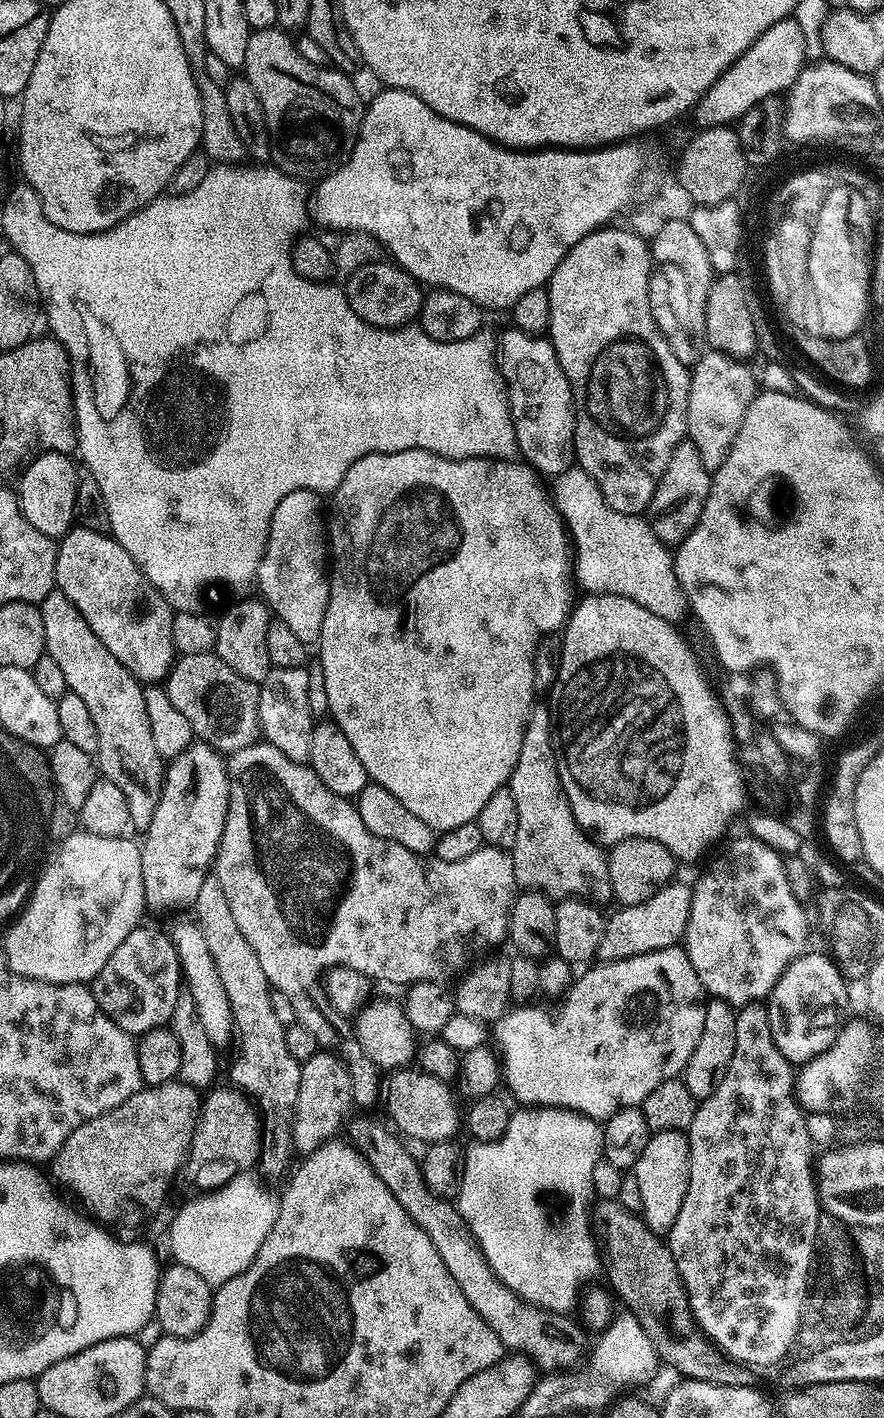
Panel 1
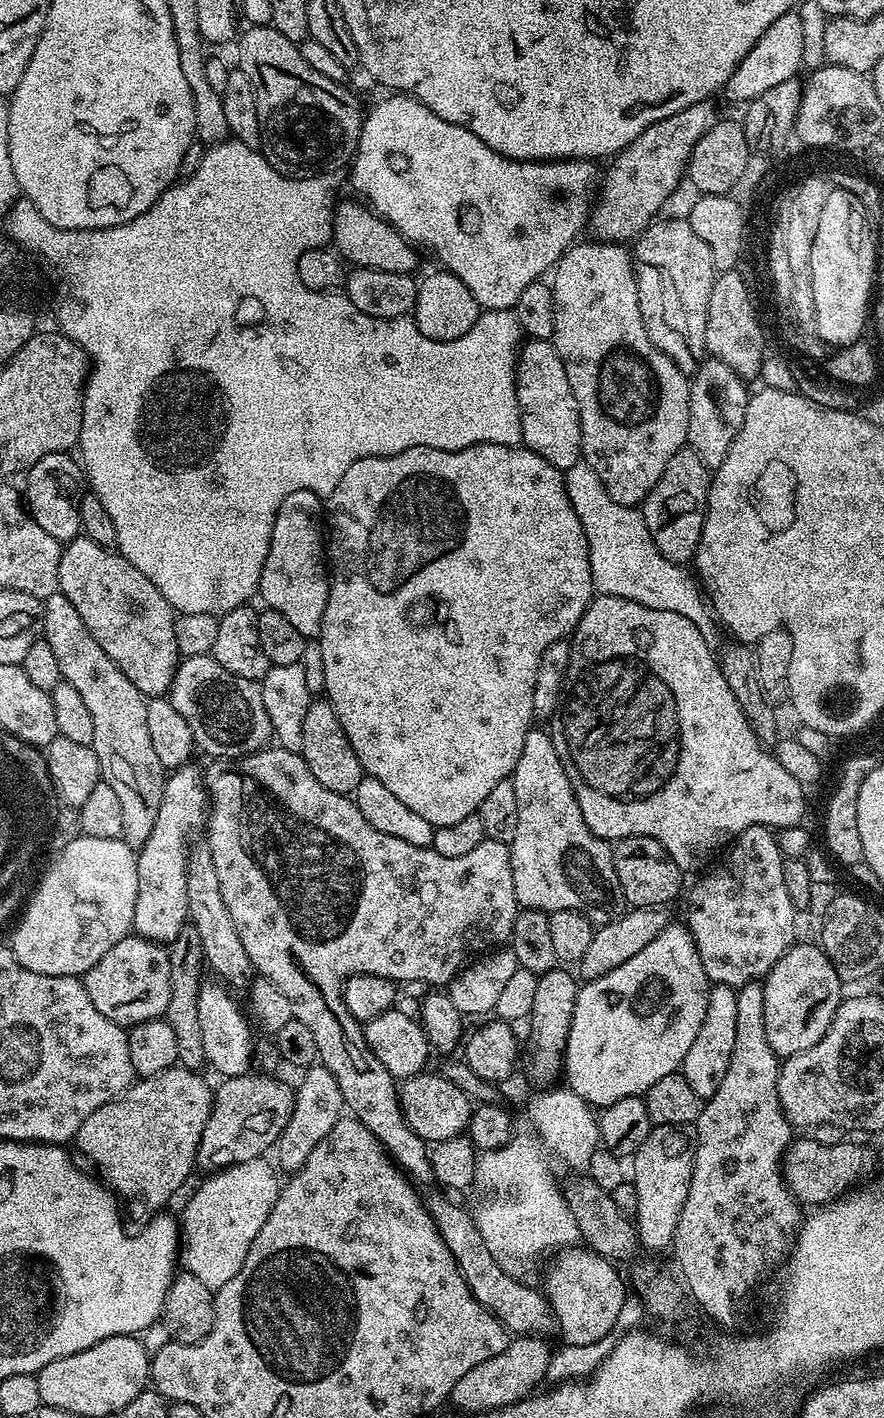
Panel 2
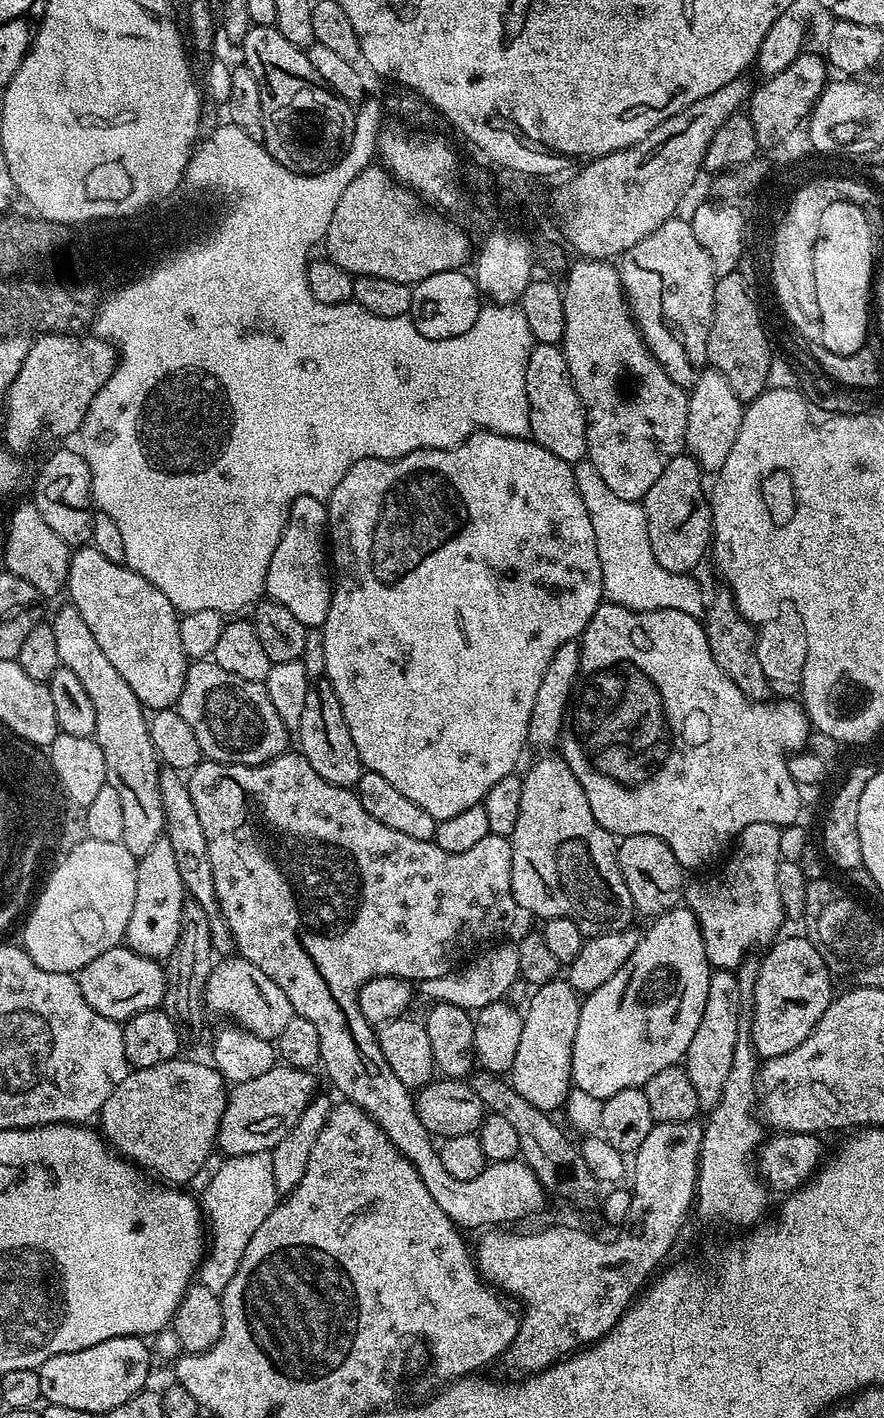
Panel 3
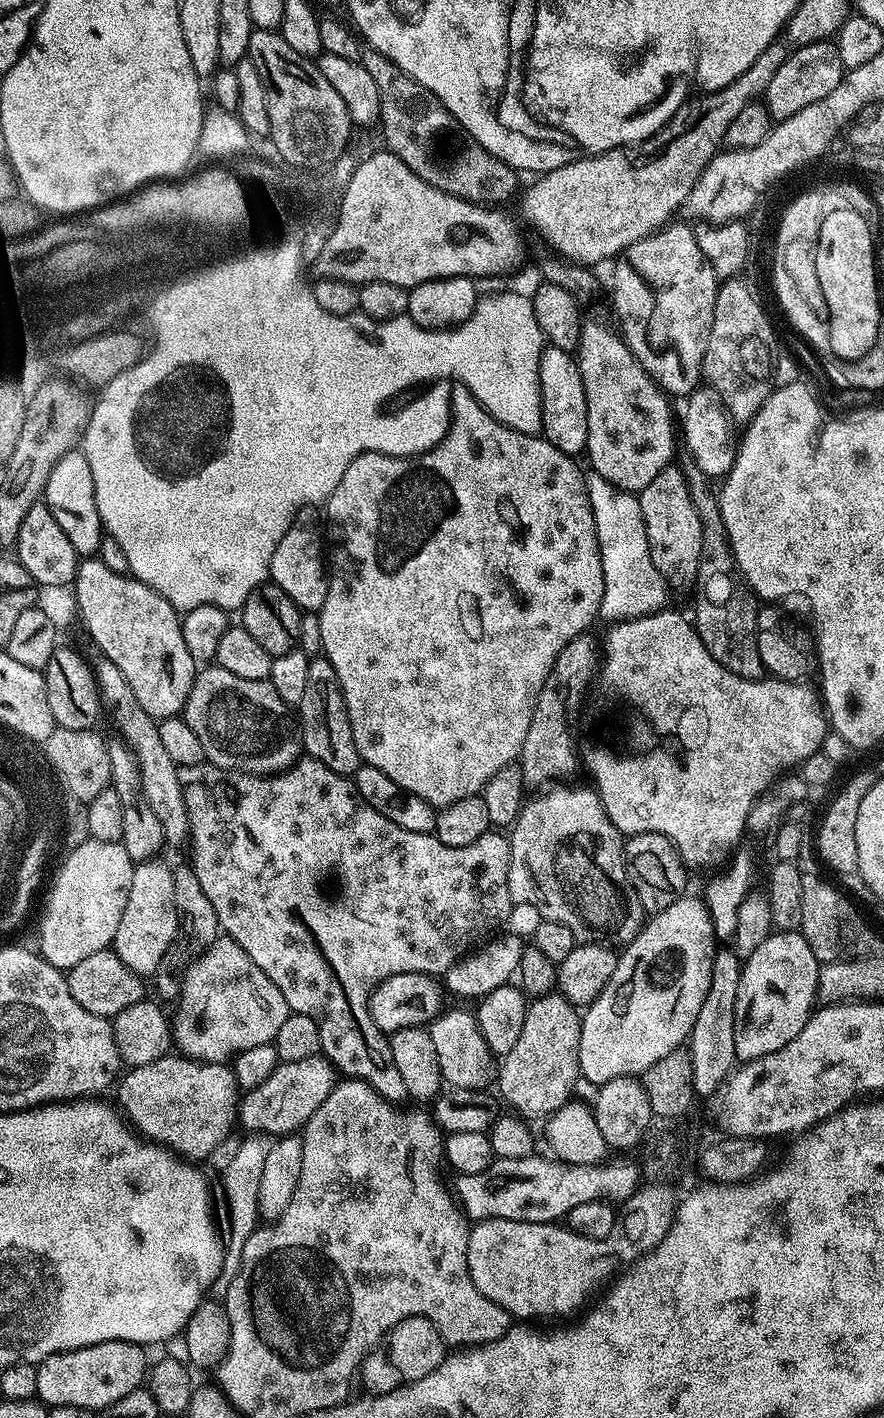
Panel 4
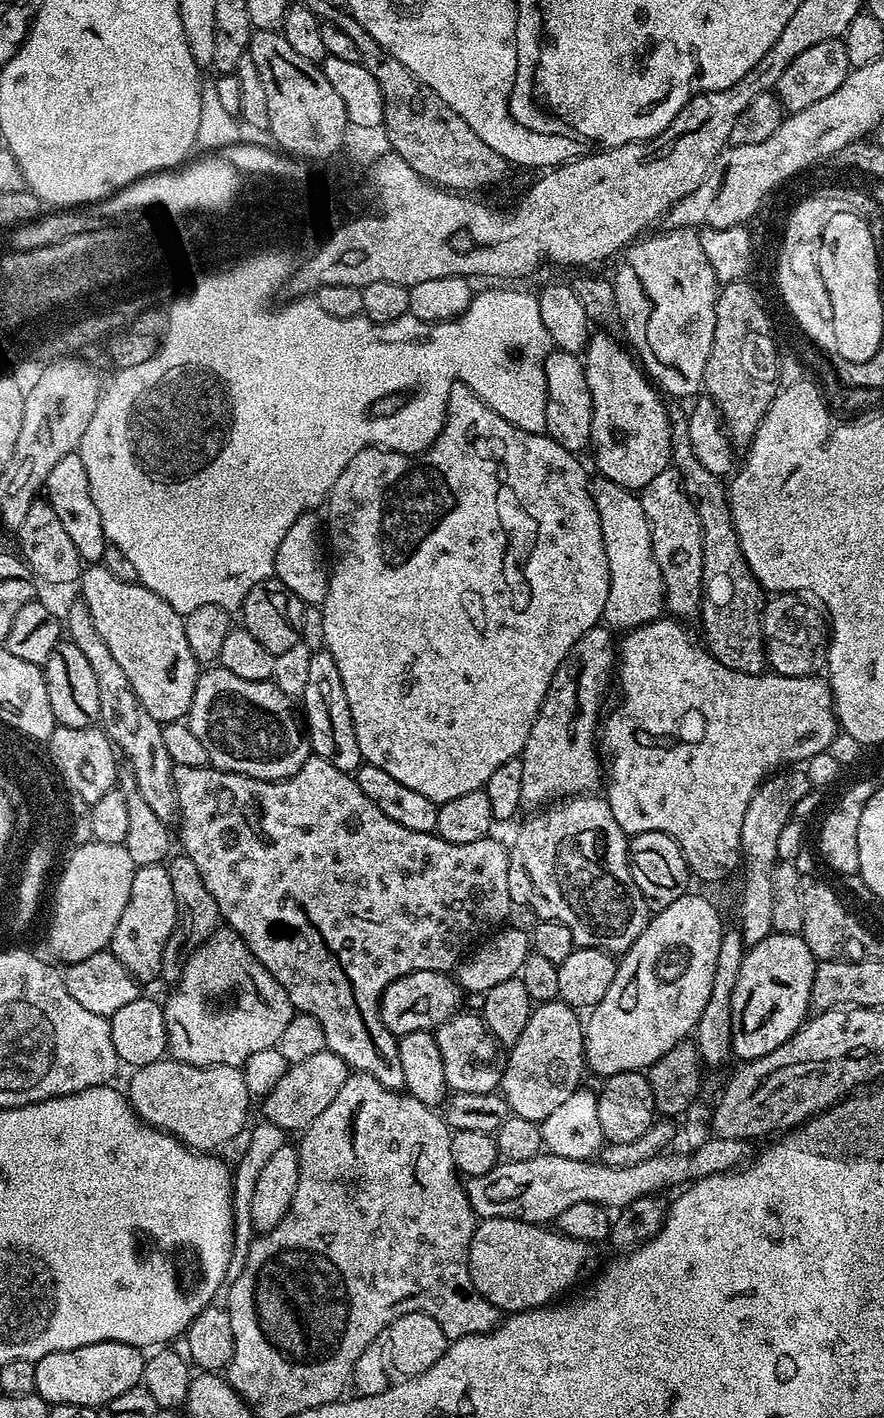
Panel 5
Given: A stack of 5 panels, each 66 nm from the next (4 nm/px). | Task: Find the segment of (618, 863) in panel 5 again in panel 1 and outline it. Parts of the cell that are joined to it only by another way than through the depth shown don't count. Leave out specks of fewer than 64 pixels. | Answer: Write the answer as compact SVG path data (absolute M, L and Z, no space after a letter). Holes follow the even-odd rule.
M533 707L528 715L528 724L522 734L522 750L518 753L518 766L514 766L512 771L510 787L514 803L518 805L518 838L510 849L517 885L524 890L542 892L549 898L575 898L597 906L604 906L607 900L611 901L613 894L605 849L580 829L562 790L554 755L552 718L547 707Z

